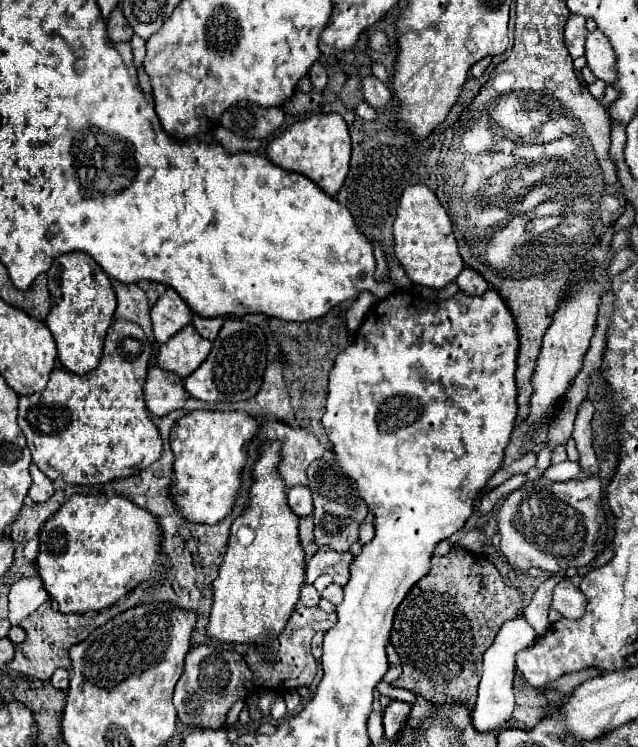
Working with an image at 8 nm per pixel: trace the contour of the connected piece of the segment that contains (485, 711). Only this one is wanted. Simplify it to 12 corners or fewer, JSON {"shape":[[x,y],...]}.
{"shape":[[521,615],[505,621],[483,655],[477,731],[511,719],[515,655],[535,641]]}

